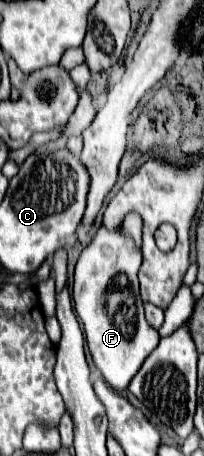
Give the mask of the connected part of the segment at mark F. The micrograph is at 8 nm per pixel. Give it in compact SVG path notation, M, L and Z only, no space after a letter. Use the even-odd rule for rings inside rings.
M125 216L123 228L119 228L119 232L111 232L101 226L97 236L83 250L83 254L79 256L77 266L75 266L75 284L73 284L75 312L83 324L87 348L91 352L91 358L93 358L97 370L103 374L107 384L117 392L127 390L131 378L139 372L143 360L159 344L159 332L147 324L143 308L141 308L143 304L139 300L139 282L137 282L137 272L139 272L139 264L141 264L139 244L141 244L139 216ZM119 274L125 274L129 282L119 280ZM105 292L107 294L109 292L123 294L121 298L123 300L129 298L129 304L107 306Z

